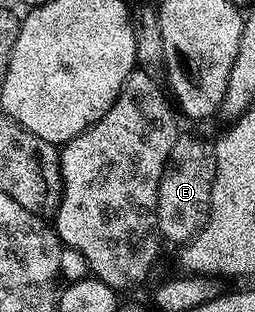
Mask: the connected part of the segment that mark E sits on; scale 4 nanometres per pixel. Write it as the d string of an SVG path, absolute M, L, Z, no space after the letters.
M179 133L159 182L159 198L156 203L156 226L167 243L170 241L182 246L204 228L212 205L216 172L215 145L198 136Z

